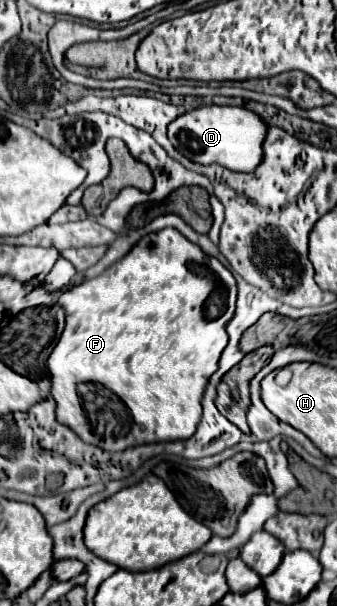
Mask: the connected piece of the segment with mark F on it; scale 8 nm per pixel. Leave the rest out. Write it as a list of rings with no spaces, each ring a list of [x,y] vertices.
[[[166,228],[160,232],[146,234],[138,244],[132,246],[132,250],[118,260],[114,266],[106,268],[100,276],[92,280],[84,280],[78,286],[66,288],[66,292],[60,294],[62,308],[66,310],[66,328],[52,350],[48,358],[48,368],[50,368],[50,380],[52,380],[52,396],[58,404],[56,408],[56,418],[58,422],[70,426],[84,442],[100,446],[102,450],[124,450],[136,444],[148,444],[148,442],[166,442],[166,440],[182,440],[190,438],[196,432],[196,426],[202,416],[202,394],[204,386],[208,384],[208,378],[218,370],[218,360],[228,344],[228,334],[226,334],[226,324],[234,316],[234,304],[236,304],[236,280],[232,272],[214,256],[208,256],[202,252],[202,248],[194,242],[190,242],[184,234],[180,234],[174,228]]]

